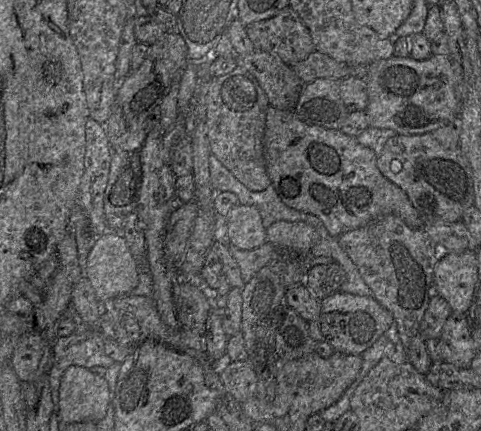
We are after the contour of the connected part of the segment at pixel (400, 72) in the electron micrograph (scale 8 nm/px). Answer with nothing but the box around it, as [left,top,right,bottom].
[365,54,460,135]

